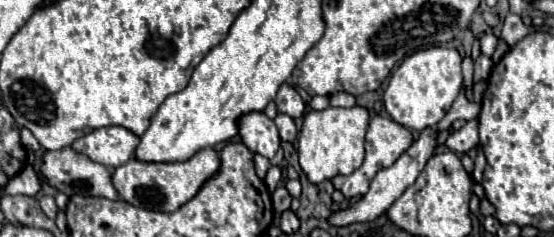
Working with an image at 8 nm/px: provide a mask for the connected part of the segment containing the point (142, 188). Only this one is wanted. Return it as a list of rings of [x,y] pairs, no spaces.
[[[207,147],[207,149],[197,151],[191,159],[181,161],[181,163],[145,163],[145,161],[129,159],[125,165],[113,171],[111,181],[113,181],[117,195],[123,201],[135,207],[143,207],[143,209],[173,213],[181,205],[185,205],[189,199],[193,199],[197,191],[201,189],[201,185],[209,177],[213,177],[217,171],[219,171],[219,155],[215,153],[215,149]]]

